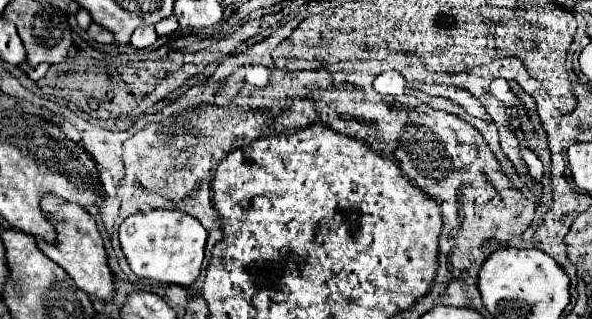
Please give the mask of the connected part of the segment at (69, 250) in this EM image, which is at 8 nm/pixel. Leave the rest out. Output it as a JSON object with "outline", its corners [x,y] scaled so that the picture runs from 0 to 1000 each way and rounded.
{"outline":[[[78,611],[71,630],[71,655],[81,668],[84,693],[95,712],[98,730],[98,762],[81,768],[78,755],[68,755],[68,781],[84,806],[91,824],[98,824],[128,887],[132,906],[149,918],[152,931],[166,931],[172,944],[189,944],[193,937],[193,856],[182,831],[182,793],[176,774],[176,755],[169,743],[169,724],[162,712],[159,680],[139,655],[135,643],[118,643],[111,630],[101,630],[98,618]]]}

